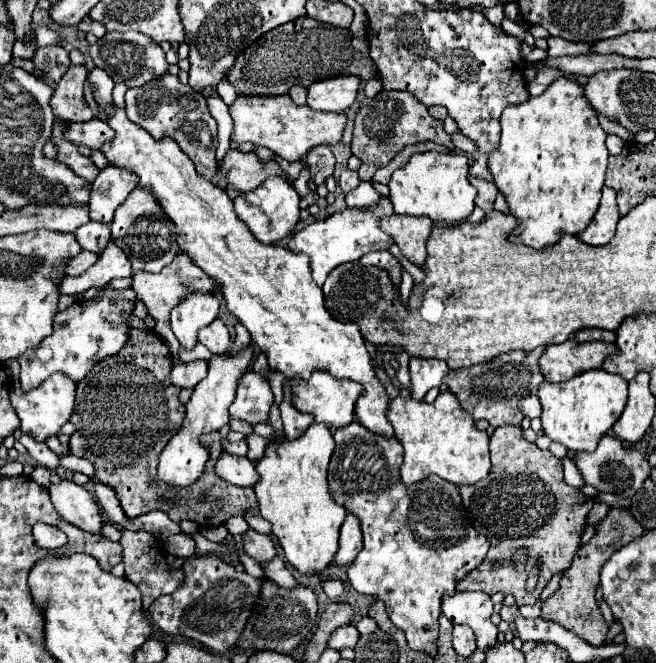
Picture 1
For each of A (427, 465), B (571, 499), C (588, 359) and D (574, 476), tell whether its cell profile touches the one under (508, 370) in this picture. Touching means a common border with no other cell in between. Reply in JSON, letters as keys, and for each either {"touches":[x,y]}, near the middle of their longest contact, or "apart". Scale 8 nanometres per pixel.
{"A":{"touches":[460,405]},"B":{"touches":[508,424]},"C":{"touches":[539,365]},"D":"apart"}

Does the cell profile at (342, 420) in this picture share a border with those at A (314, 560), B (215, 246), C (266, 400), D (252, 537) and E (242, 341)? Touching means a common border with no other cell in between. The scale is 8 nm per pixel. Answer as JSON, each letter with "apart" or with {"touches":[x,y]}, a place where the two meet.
{"A":{"touches":[322,423]},"B":{"touches":[337,378]},"C":"apart","D":"apart","E":"apart"}

